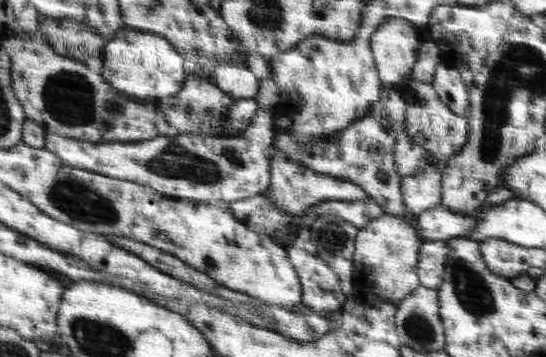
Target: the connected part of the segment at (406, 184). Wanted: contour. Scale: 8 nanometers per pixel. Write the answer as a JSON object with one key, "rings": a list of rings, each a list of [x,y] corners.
{"rings":[[[426,166],[416,174],[402,178],[402,192],[407,211],[418,217],[419,213],[435,208],[443,199],[442,171],[438,168]]]}

